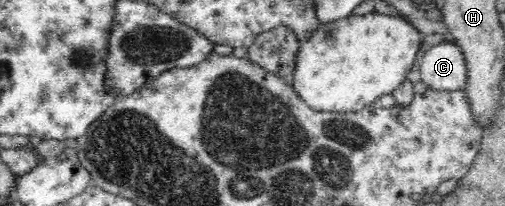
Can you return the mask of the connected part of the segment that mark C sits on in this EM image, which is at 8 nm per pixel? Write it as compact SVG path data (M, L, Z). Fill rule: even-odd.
M441 41L425 53L420 64L421 81L433 91L464 90L469 85L467 58L457 43Z

